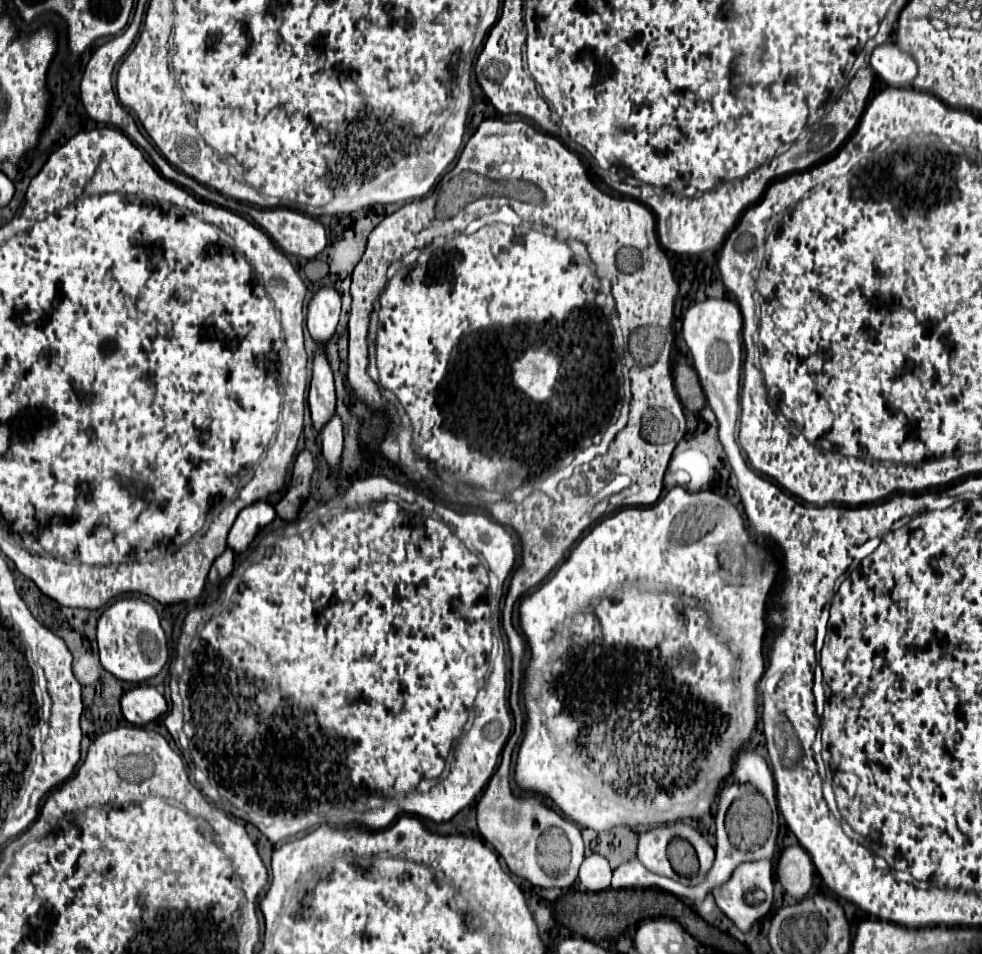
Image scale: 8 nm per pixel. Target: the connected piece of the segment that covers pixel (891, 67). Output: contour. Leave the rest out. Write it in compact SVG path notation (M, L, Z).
M885 42L877 46L871 54L871 68L889 86L907 88L917 76L917 64L905 58L905 52L895 42Z

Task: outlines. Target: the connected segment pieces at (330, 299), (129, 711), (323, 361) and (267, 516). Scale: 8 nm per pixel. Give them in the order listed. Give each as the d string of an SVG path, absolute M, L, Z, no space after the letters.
M321 288L309 302L307 312L307 330L317 344L327 344L337 328L341 310L341 296L335 288Z
M137 686L121 698L123 716L133 726L147 726L167 712L167 702L153 686Z
M323 348L315 350L315 360L313 360L313 378L309 384L309 410L311 410L311 420L313 428L321 432L325 422L333 418L335 414L335 386L333 386L333 372L329 368L327 356Z
M255 502L255 504L247 506L245 510L239 512L239 516L237 516L237 520L229 532L227 546L235 554L247 552L251 542L255 540L257 532L263 530L273 520L275 520L275 510L269 502Z

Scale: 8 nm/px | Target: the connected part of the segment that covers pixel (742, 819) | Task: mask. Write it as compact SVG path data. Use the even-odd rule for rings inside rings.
M743 748L737 756L735 768L725 780L725 786L721 788L719 794L719 812L717 812L717 854L715 854L715 864L709 870L707 878L703 884L697 886L683 886L671 878L657 876L649 872L637 858L631 862L621 864L613 872L613 888L615 890L647 890L647 888L657 888L661 892L675 894L677 898L687 898L691 902L701 902L707 894L711 894L713 888L723 886L729 880L729 874L741 864L741 862L753 862L761 858L773 858L775 856L775 846L777 846L777 828L775 828L775 782L773 774L765 762L763 756L755 754L749 748Z

